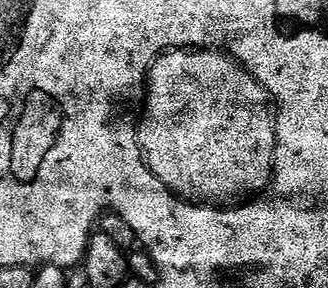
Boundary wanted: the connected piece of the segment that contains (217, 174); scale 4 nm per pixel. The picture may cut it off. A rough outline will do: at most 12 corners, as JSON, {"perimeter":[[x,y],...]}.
{"perimeter":[[214,49],[163,52],[138,120],[176,196],[227,205],[275,169],[273,104]]}

